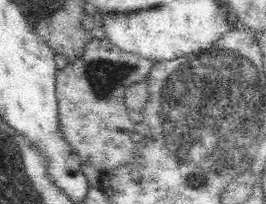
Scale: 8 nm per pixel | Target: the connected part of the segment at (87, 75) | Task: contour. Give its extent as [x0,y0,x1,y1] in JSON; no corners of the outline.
[56,39,153,172]

